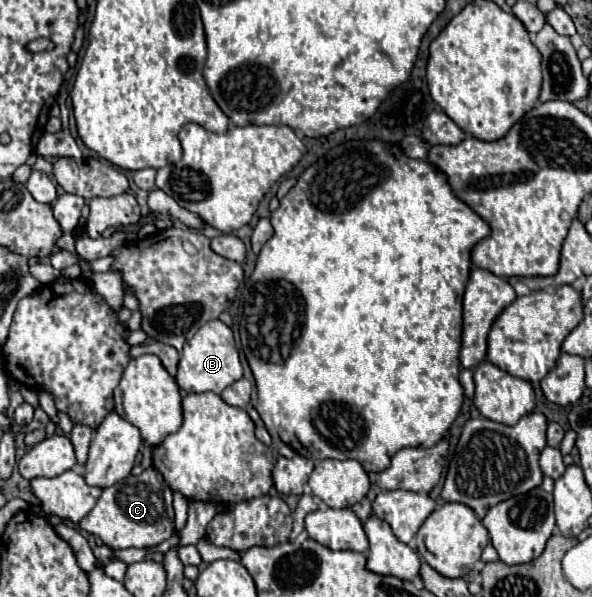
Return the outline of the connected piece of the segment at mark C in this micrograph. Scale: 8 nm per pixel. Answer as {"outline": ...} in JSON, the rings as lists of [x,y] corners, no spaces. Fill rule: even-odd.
{"outline":[[[147,468],[139,476],[127,476],[123,482],[117,482],[117,484],[105,488],[101,498],[97,500],[95,508],[81,522],[77,522],[77,528],[101,538],[103,544],[107,544],[113,550],[157,546],[173,534],[173,492],[155,468]]]}

